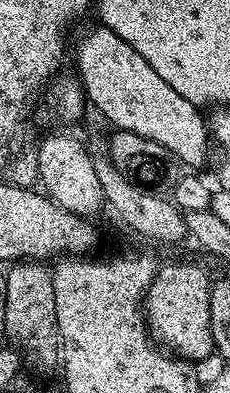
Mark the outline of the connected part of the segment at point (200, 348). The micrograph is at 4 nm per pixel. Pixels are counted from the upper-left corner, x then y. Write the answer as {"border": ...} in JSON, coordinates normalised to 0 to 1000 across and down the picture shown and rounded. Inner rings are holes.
{"border":[[[839,664],[704,672],[665,725],[626,748],[622,794],[652,840],[700,837],[700,858],[730,891],[826,921],[891,919],[930,906],[917,837],[917,707],[874,674]]]}

